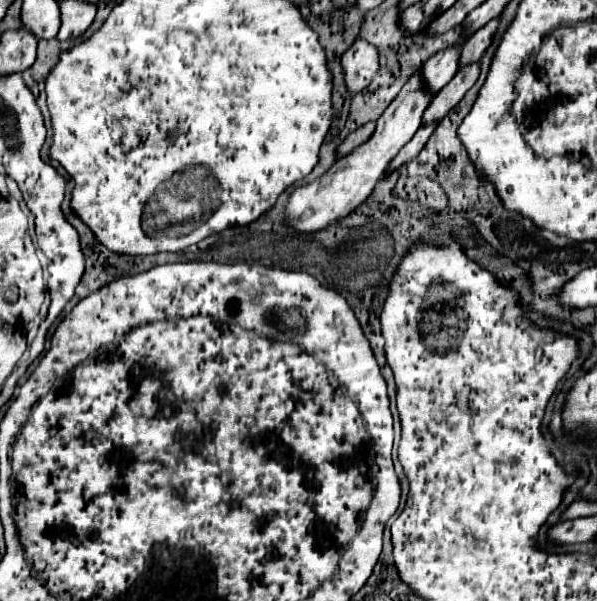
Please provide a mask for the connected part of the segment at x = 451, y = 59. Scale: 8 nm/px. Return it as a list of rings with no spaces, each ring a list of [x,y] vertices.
[[[448,47],[432,55],[424,65],[422,65],[422,79],[426,85],[426,91],[432,91],[436,95],[444,85],[450,83],[450,79],[456,75],[456,55],[460,55],[460,47]]]

